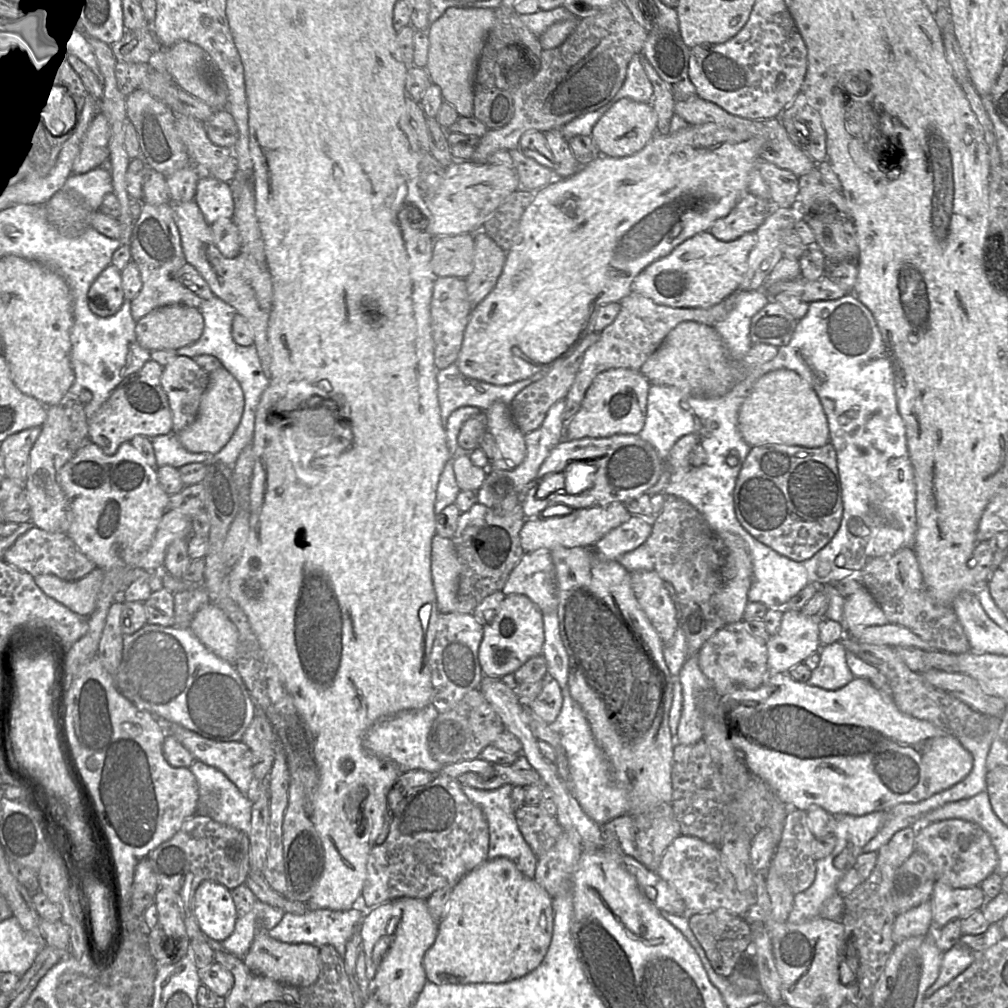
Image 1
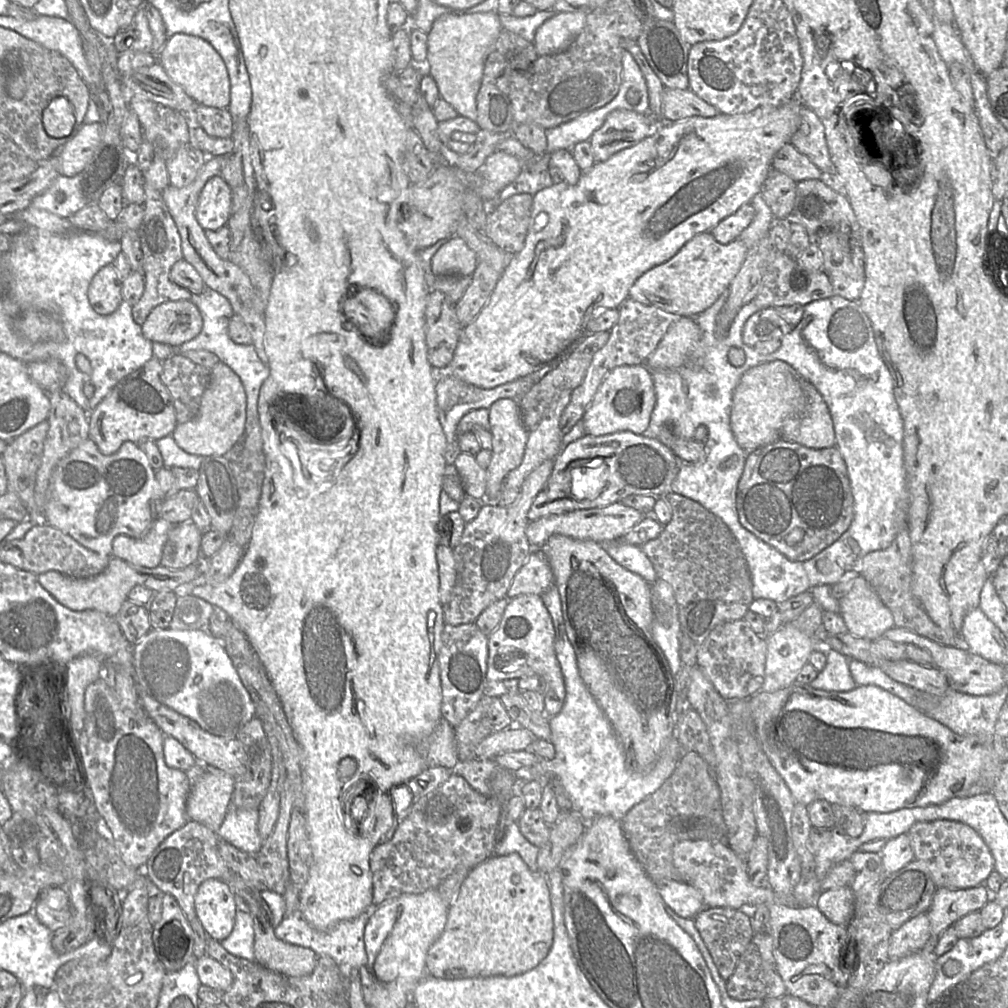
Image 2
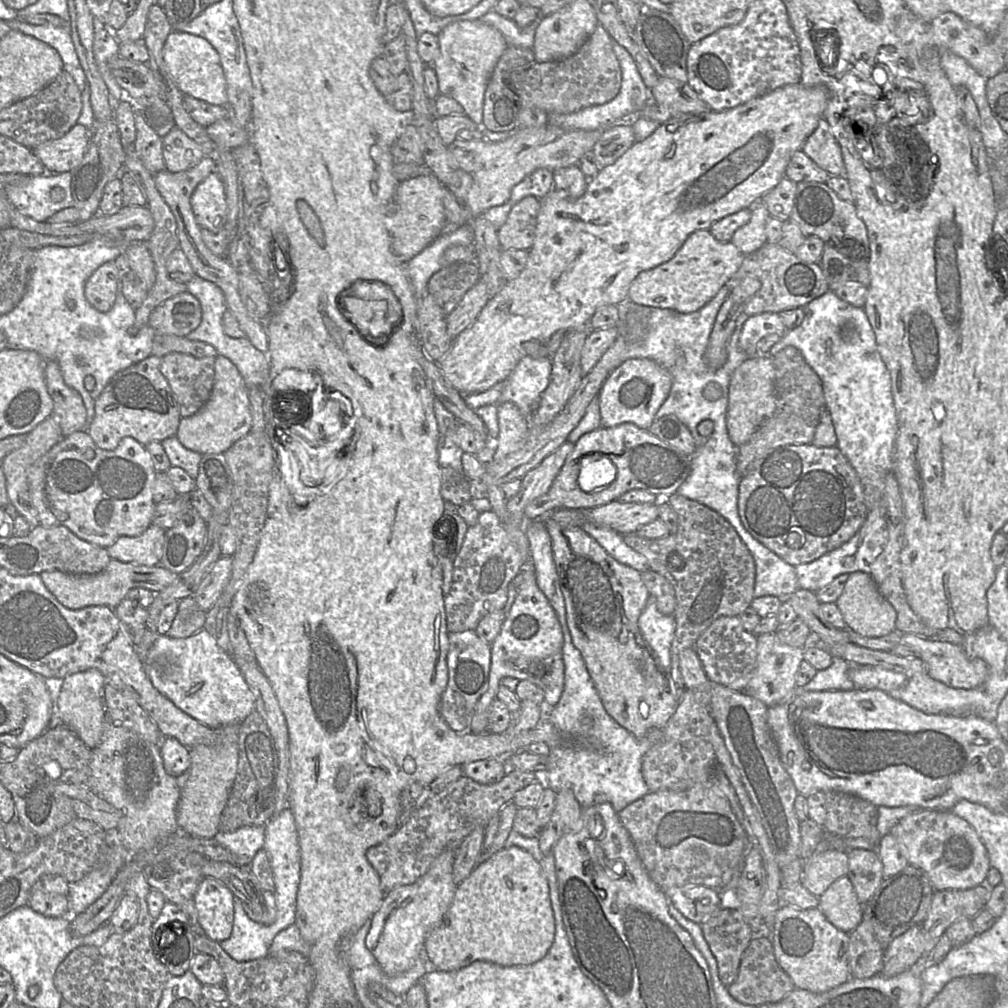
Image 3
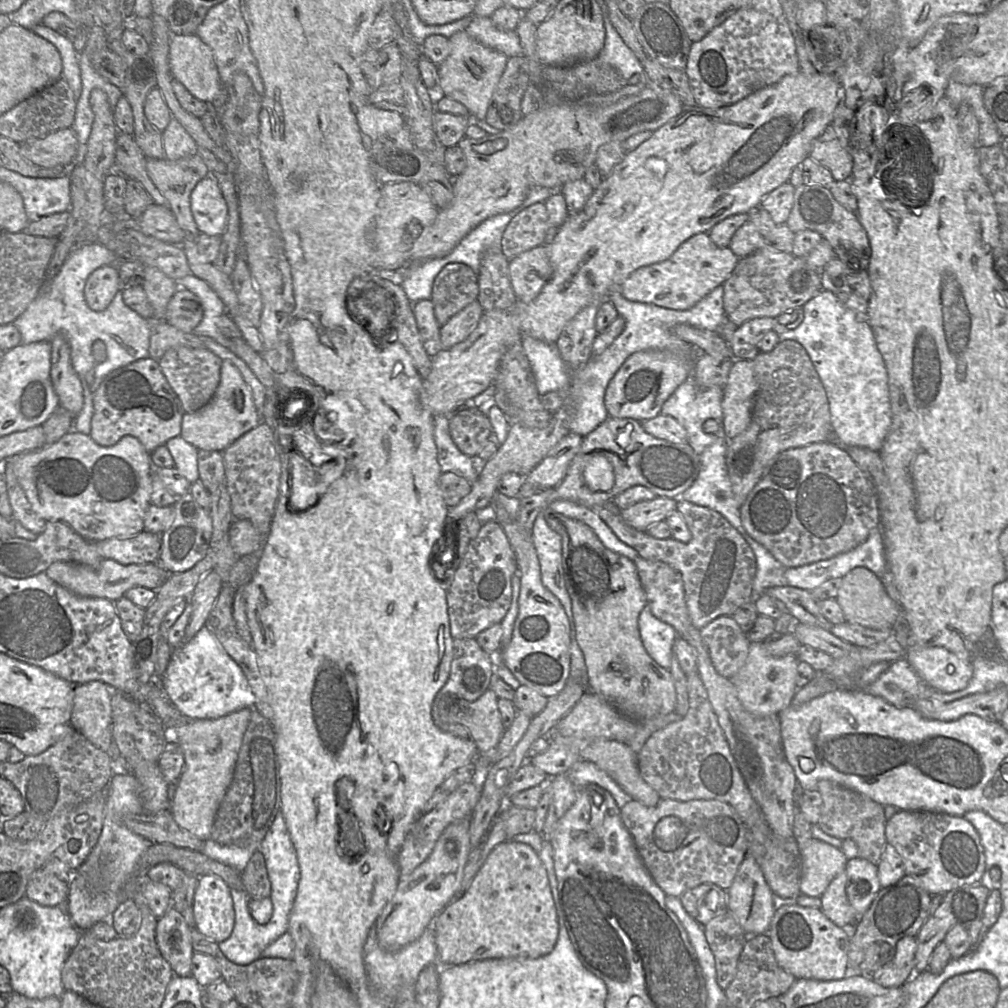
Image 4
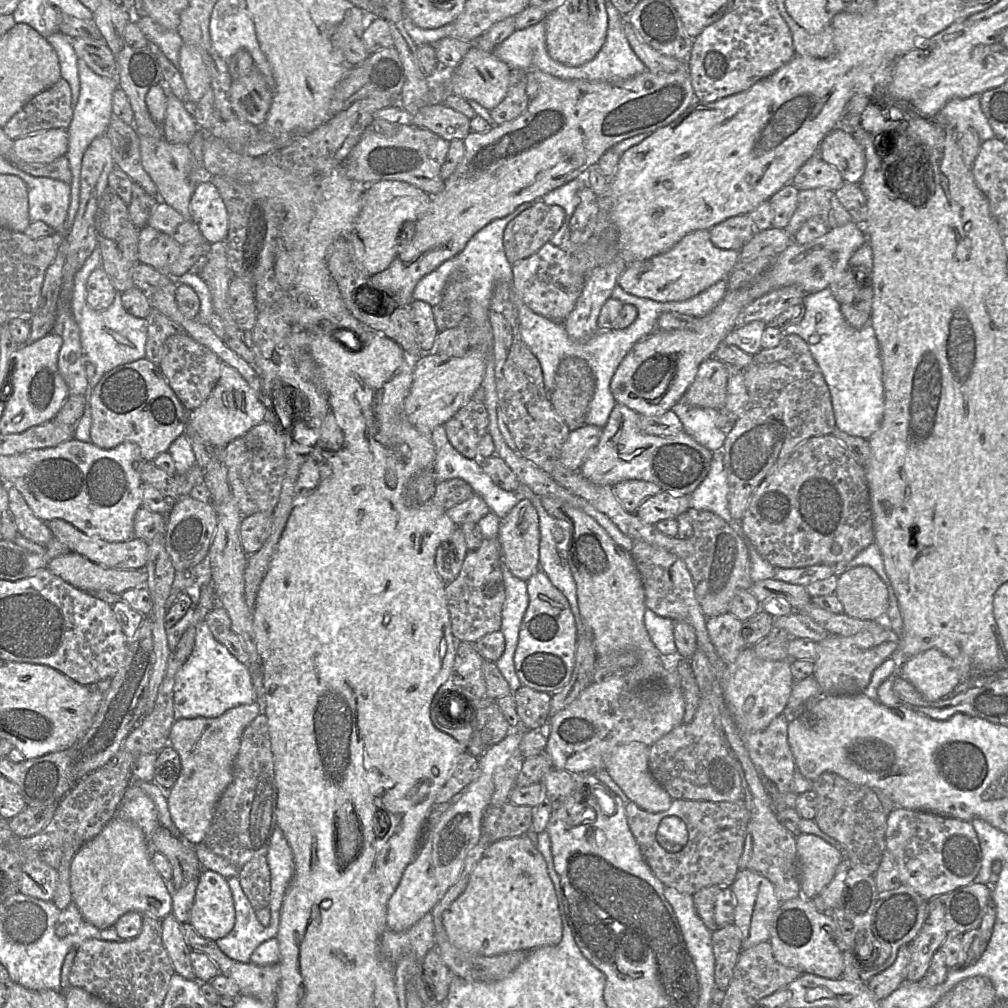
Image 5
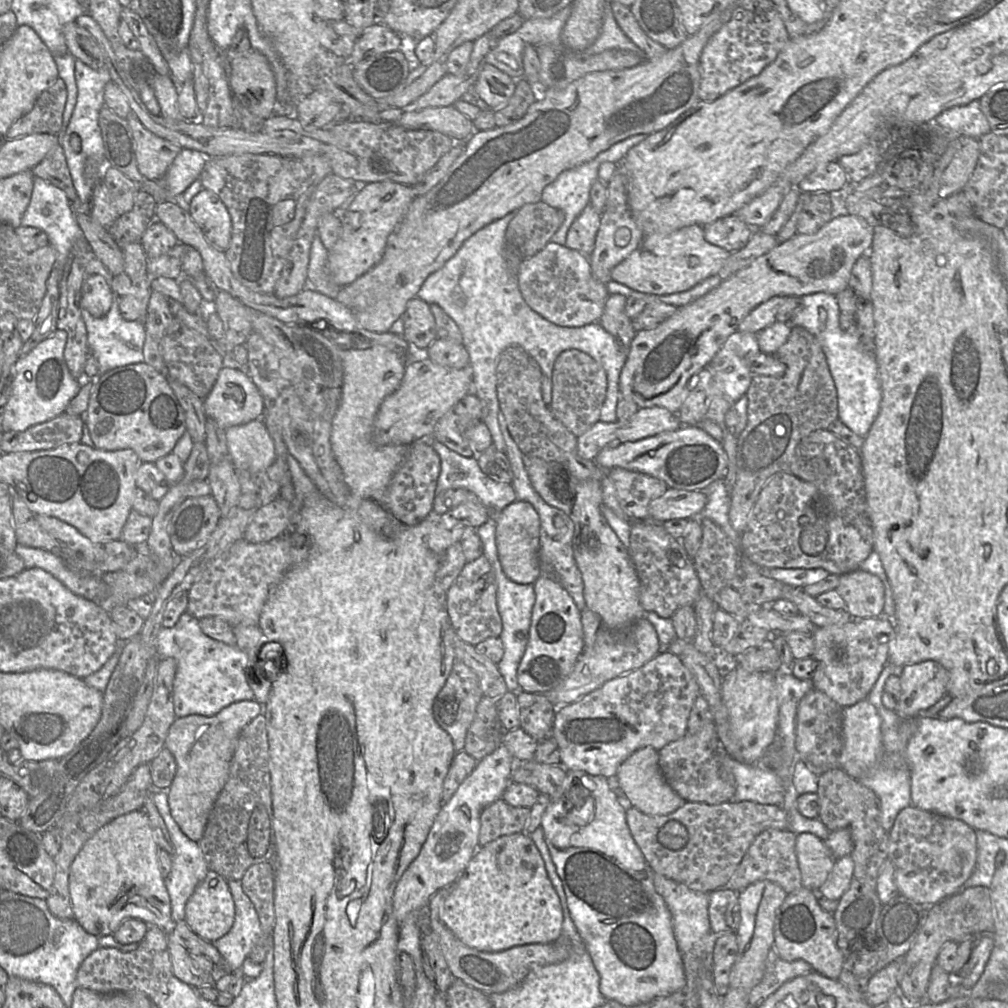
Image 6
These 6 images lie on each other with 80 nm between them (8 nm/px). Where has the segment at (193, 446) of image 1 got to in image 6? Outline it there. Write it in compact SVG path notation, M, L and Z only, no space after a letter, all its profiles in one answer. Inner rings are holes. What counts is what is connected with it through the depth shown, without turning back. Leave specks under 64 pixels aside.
M224 356L224 365L208 395L203 399L206 417L216 421L223 430L259 419L264 414L262 395L245 369L239 369Z

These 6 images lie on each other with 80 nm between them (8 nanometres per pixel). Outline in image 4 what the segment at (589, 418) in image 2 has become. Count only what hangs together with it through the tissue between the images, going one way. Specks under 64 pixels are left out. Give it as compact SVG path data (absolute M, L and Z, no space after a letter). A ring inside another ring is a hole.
M644 350L630 355L610 380L604 395L604 404L608 416L613 418L632 418L638 422L656 417L664 402L691 373L691 362L668 351Z

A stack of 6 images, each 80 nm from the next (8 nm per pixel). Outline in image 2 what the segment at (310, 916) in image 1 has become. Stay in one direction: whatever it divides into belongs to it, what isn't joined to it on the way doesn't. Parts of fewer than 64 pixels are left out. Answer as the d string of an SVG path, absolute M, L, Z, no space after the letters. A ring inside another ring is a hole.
M377 906L368 907L359 916L341 921L333 928L321 931L312 927L304 918L302 912L296 910L289 916L285 916L280 924L275 927L274 935L276 938L301 947L309 948L319 955L330 956L338 965L341 973L348 978L352 970L358 970L359 968L367 965L367 954L364 945L364 929L370 916L373 914Z

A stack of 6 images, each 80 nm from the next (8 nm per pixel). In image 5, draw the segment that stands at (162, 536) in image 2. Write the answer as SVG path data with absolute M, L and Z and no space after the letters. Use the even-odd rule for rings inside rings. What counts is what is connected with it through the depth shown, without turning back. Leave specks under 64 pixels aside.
M52 519L46 522L54 538L73 553L80 554L101 566L113 569L143 569L148 557L148 542L134 537L110 542L84 534L72 524Z

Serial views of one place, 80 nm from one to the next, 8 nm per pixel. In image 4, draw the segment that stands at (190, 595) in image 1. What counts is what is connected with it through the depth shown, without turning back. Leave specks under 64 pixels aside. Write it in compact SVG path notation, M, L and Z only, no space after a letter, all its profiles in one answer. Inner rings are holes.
M188 601L183 613L166 633L167 641L173 650L164 674L158 679L165 694L189 720L217 719L242 708L254 708L255 696L245 674L206 627L203 626L192 639L184 641L191 614L192 605Z

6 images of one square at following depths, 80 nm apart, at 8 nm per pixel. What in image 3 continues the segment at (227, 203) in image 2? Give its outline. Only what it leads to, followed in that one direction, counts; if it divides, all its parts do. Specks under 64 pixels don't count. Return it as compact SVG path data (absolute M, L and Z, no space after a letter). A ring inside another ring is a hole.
M215 171L193 191L190 199L193 214L202 229L218 232L228 216L224 184Z

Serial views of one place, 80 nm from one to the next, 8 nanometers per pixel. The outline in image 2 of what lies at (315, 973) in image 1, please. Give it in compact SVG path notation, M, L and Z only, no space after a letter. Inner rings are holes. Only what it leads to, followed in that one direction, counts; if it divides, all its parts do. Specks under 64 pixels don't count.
M229 873L229 877L226 878L225 882L233 893L241 896L249 906L254 923L255 961L269 970L286 976L303 977L312 973L317 963L317 954L309 948L292 945L275 937L271 912L261 892L254 886L246 883L238 874Z

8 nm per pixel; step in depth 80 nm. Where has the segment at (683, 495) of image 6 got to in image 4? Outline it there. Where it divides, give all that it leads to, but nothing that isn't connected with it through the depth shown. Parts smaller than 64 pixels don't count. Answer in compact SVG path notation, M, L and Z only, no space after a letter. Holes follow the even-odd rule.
M656 496L653 500L641 501L626 509L621 509L620 514L625 523L632 528L646 531L652 524L665 521L676 510L676 498Z

